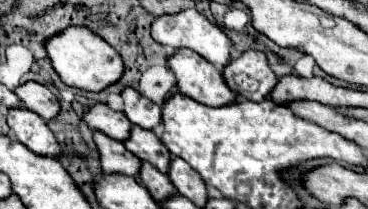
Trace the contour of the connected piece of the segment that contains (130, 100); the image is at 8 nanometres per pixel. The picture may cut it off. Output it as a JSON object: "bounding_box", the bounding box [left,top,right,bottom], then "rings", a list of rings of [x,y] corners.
{"bounding_box":[121,87,161,129],"rings":[[[125,87],[125,91],[121,91],[123,97],[123,113],[127,115],[127,119],[143,129],[155,129],[161,121],[161,107],[157,103],[153,103],[151,99],[143,97],[139,91],[135,91],[133,87]]]}

